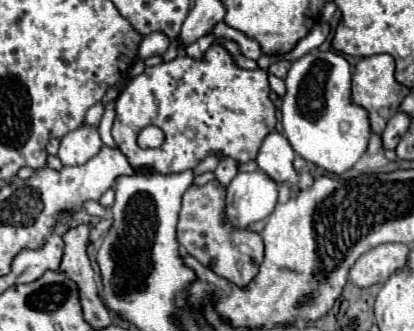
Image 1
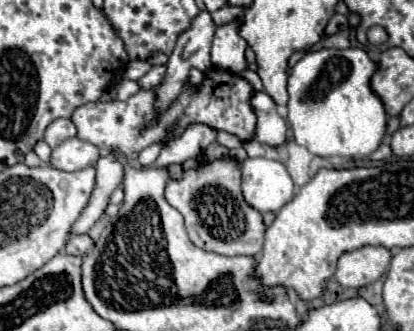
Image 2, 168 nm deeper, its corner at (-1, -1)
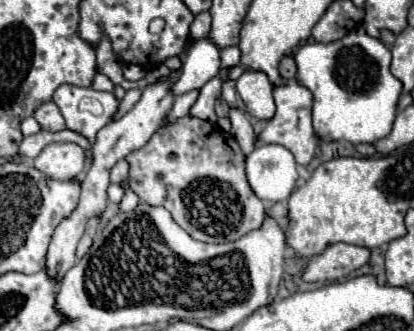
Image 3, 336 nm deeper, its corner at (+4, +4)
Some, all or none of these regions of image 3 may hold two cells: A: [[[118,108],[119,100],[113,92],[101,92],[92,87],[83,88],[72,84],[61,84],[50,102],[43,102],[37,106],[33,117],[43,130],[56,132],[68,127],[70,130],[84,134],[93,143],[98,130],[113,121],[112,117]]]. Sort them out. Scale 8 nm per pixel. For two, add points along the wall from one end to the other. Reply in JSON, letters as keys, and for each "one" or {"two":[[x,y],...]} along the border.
{"A":{"two":[[51,100],[58,108],[66,127]]}}

